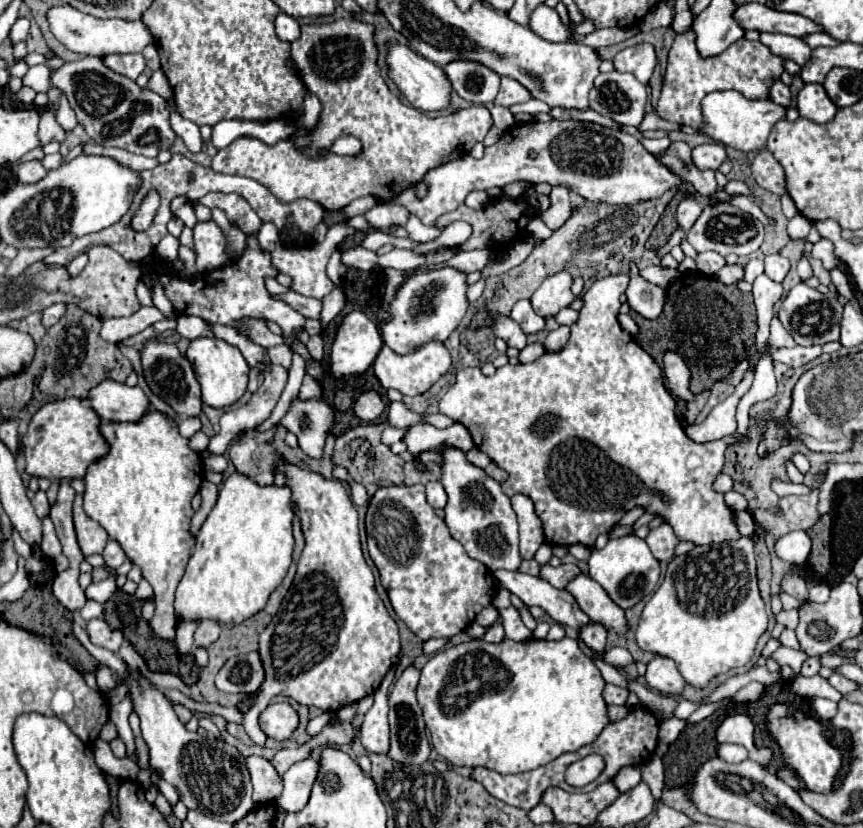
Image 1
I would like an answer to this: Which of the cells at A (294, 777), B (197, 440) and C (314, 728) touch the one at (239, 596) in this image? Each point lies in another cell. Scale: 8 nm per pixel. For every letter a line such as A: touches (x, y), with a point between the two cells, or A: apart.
A: apart
B: apart
C: apart

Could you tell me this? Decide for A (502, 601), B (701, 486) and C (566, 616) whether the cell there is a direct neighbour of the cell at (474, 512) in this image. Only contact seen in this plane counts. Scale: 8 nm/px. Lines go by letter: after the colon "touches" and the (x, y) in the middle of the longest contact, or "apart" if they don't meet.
A: apart
B: touches (503, 491)
C: touches (505, 569)

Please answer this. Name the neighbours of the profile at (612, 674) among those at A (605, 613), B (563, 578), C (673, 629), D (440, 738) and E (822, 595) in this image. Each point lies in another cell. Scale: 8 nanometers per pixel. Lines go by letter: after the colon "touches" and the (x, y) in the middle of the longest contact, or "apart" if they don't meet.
A: apart
B: apart
C: apart
D: touches (592, 661)
E: apart

